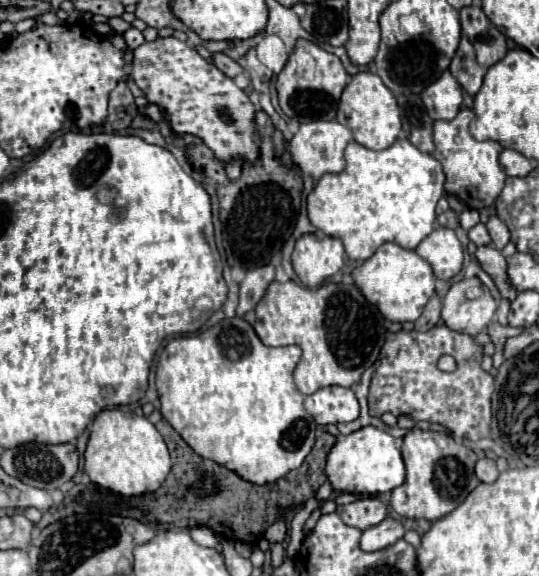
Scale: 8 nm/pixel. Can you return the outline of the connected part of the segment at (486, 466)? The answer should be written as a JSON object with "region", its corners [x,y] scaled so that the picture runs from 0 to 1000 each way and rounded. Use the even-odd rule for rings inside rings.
{"region":[[[891,797],[891,800],[883,804],[883,828],[887,828],[891,835],[898,835],[898,839],[920,835],[920,828],[924,828],[920,800],[913,800],[913,797]]]}

